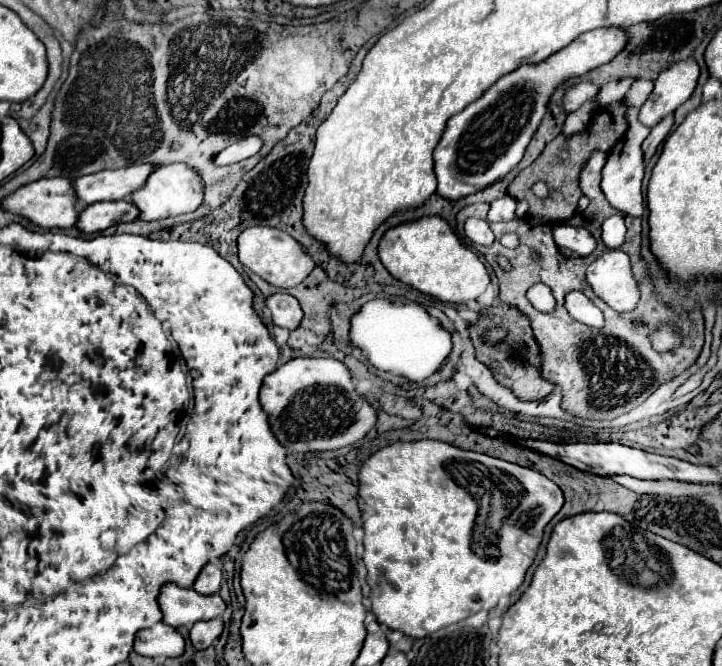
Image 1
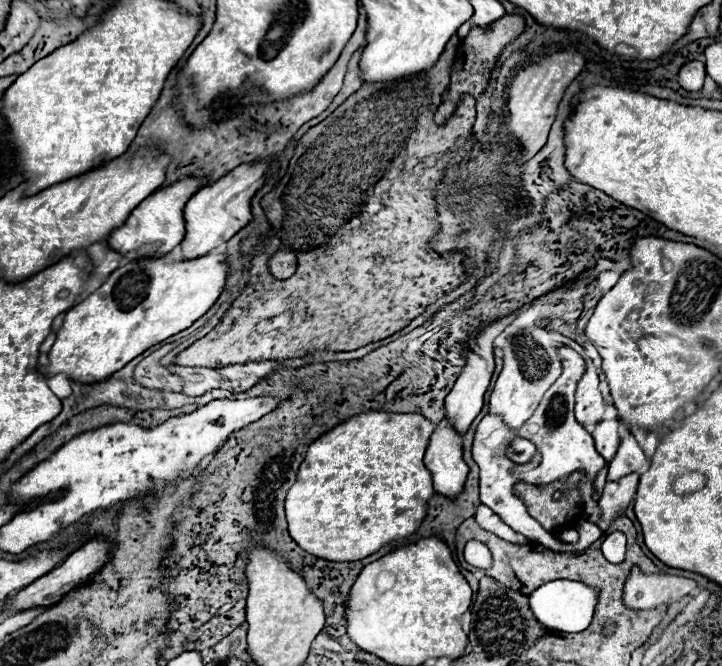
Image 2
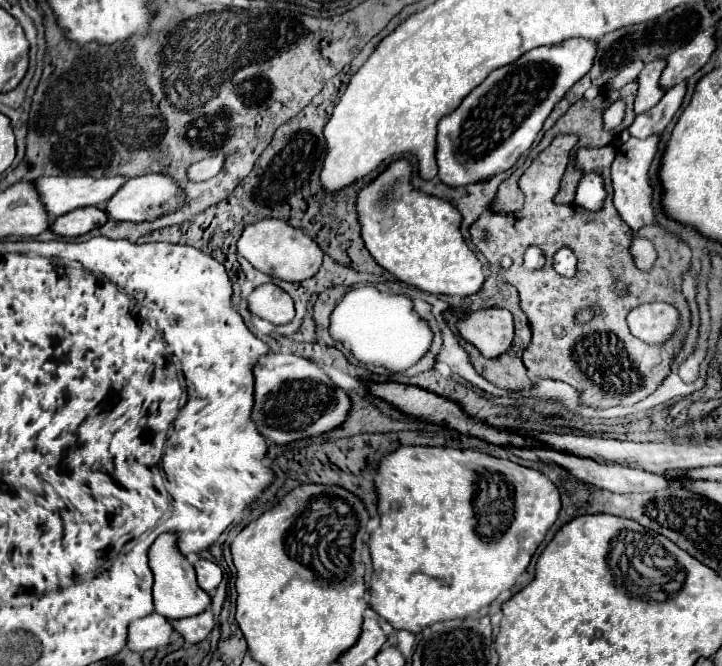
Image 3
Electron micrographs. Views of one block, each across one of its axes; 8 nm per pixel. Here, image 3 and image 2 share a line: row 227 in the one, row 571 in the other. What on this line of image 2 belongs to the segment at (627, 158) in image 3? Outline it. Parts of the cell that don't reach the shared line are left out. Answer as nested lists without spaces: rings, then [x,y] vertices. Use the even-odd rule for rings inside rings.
[[[638,566],[630,570],[624,590],[622,602],[632,610],[654,610],[660,604],[674,604],[688,596],[696,588],[696,582],[680,576],[660,576],[646,574]]]

